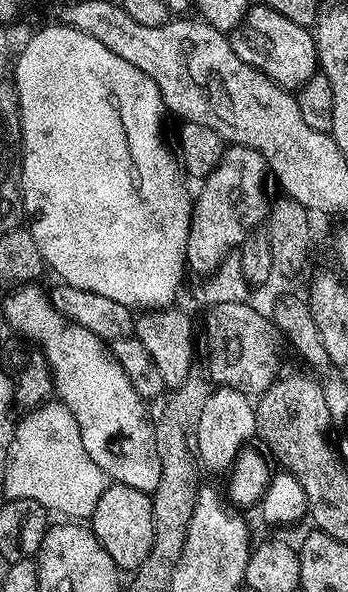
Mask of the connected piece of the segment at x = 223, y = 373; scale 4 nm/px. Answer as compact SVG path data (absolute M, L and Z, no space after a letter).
M249 302L220 304L210 311L210 378L218 387L231 387L240 393L257 397L265 393L279 378L278 358L283 340L277 327Z

